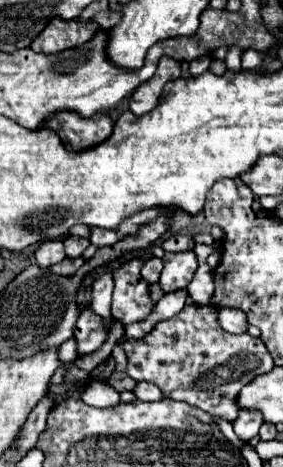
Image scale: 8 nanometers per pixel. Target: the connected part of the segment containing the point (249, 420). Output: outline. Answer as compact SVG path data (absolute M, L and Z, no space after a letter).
M243 409L243 413L239 413L239 417L233 421L235 433L241 441L249 441L251 437L255 437L261 425L263 417L259 417L259 413L247 413L247 409Z

